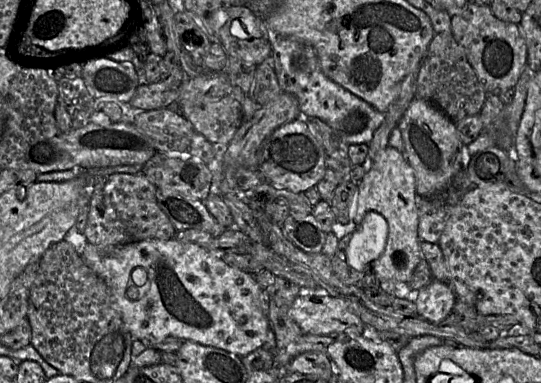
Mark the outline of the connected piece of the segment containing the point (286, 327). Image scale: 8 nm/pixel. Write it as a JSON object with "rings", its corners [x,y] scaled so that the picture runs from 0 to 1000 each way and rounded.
{"rings":[[[508,723],[505,742],[492,752],[497,770],[495,828],[510,911],[527,909],[560,872],[551,846],[532,822],[553,760],[553,747],[521,723]]]}

